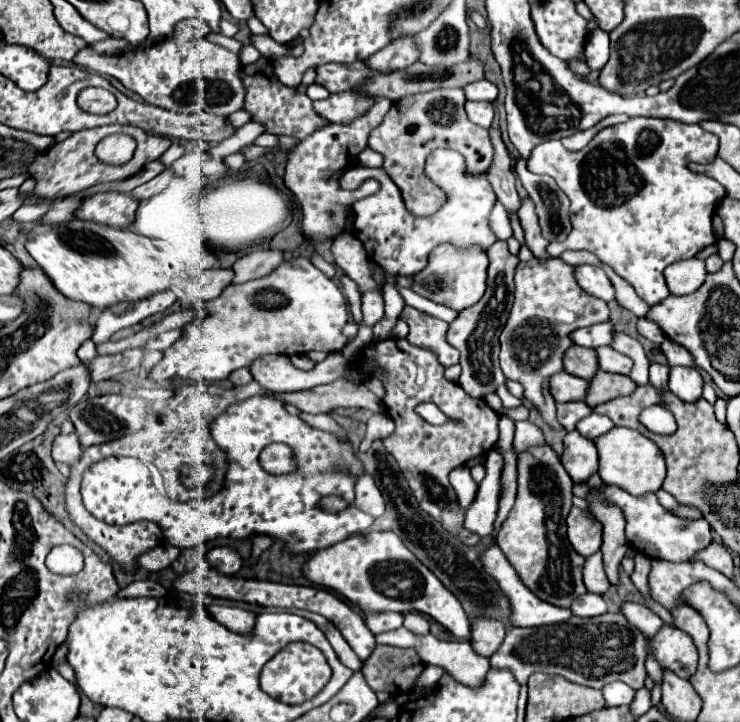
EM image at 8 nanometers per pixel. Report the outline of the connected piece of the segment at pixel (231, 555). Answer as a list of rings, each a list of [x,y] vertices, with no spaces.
[[[213,548],[211,552],[207,552],[205,558],[211,564],[211,568],[225,576],[235,576],[243,566],[241,556],[233,548]]]

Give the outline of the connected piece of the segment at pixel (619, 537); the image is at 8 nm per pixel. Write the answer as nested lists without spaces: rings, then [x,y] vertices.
[[[591,490],[589,494],[589,510],[603,524],[603,562],[605,574],[611,584],[617,584],[617,568],[627,552],[627,542],[623,538],[623,514],[619,508],[609,506],[601,500],[599,490]]]

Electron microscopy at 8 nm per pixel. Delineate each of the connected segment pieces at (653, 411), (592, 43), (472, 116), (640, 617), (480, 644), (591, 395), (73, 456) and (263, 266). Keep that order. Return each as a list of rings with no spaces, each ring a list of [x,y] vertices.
[[[659,402],[655,406],[649,406],[647,410],[643,410],[643,414],[639,416],[639,420],[651,430],[651,432],[659,432],[659,434],[673,434],[677,430],[675,418],[671,414],[671,410]]]
[[[599,28],[591,38],[585,40],[585,62],[591,70],[601,70],[609,60],[609,34],[603,34]]]
[[[467,102],[465,112],[471,122],[475,122],[477,126],[483,126],[483,128],[489,128],[495,118],[495,110],[493,110],[491,102]]]
[[[623,602],[621,604],[621,614],[635,626],[639,628],[641,632],[653,636],[661,626],[663,626],[663,620],[653,614],[647,606],[643,604],[637,604],[633,602]]]
[[[481,616],[473,620],[473,648],[481,656],[491,656],[501,646],[505,635],[505,626],[501,626],[497,620]]]
[[[597,370],[597,374],[593,376],[593,380],[589,382],[589,390],[585,396],[585,404],[589,408],[595,408],[603,402],[609,402],[613,398],[619,396],[627,396],[635,390],[635,382],[631,382],[629,376],[621,376],[621,374],[609,374],[609,372],[601,372]]]
[[[59,434],[53,440],[51,456],[55,462],[71,464],[71,462],[79,460],[79,454],[81,454],[81,448],[79,448],[79,440],[75,438],[75,434]]]
[[[255,250],[251,254],[245,254],[237,258],[237,262],[233,264],[233,272],[235,272],[233,284],[241,284],[253,278],[263,278],[271,270],[275,270],[275,266],[283,260],[285,254],[279,250]]]

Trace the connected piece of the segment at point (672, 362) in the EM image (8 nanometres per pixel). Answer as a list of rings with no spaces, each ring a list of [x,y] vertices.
[[[666,339],[662,343],[661,347],[663,354],[671,367],[677,365],[696,367],[693,356],[691,356],[691,354],[689,354],[689,352],[679,344]]]

